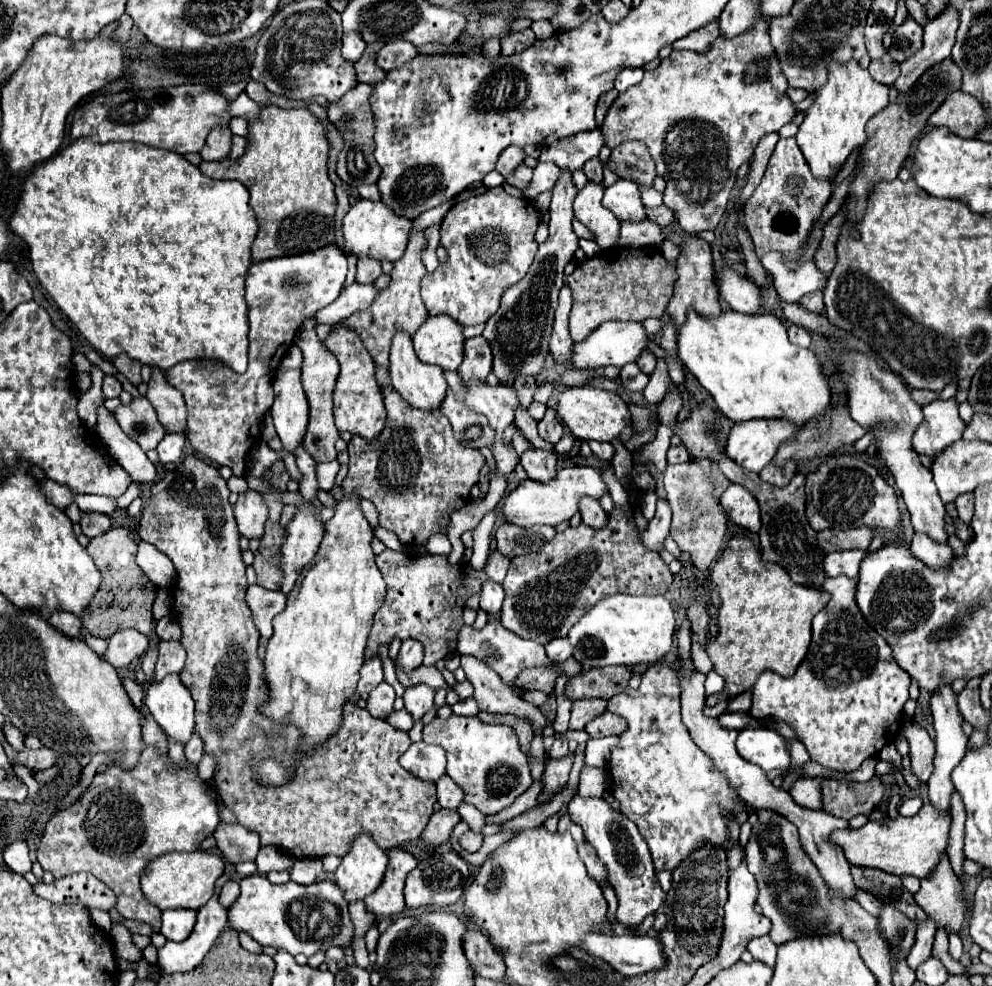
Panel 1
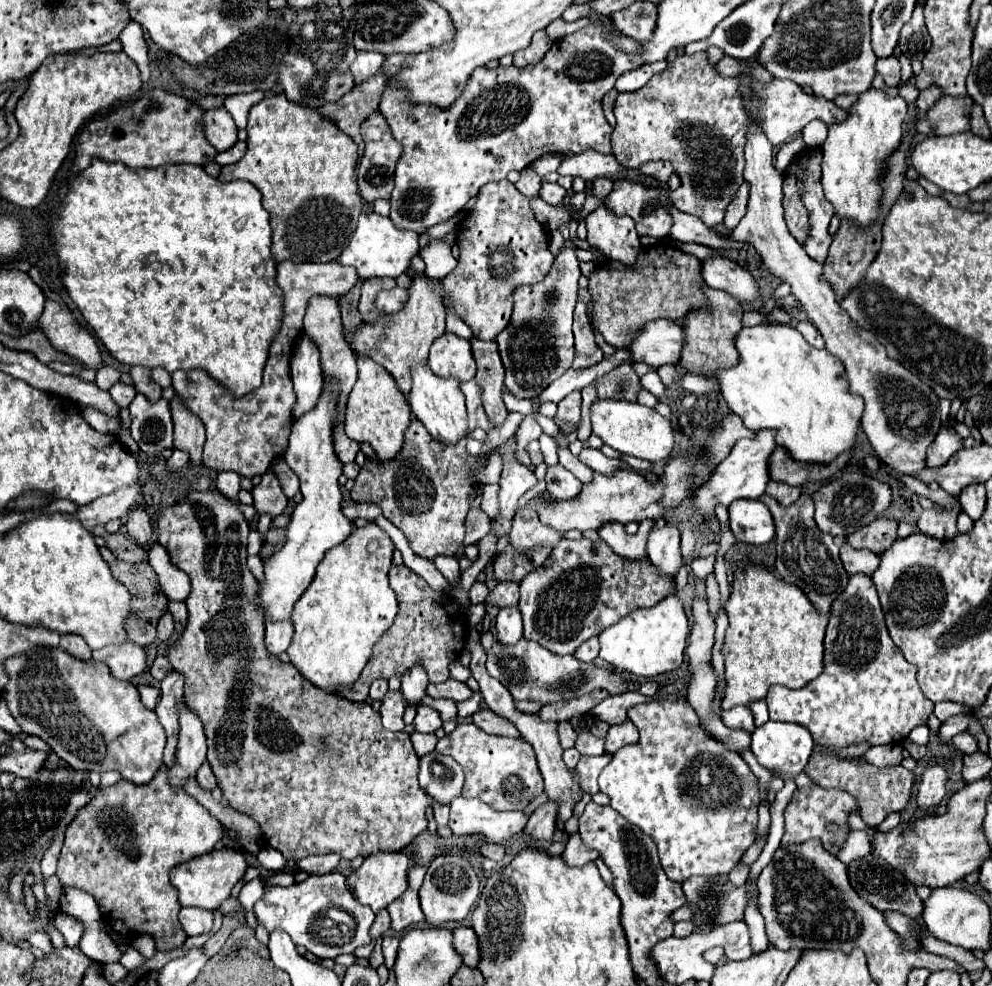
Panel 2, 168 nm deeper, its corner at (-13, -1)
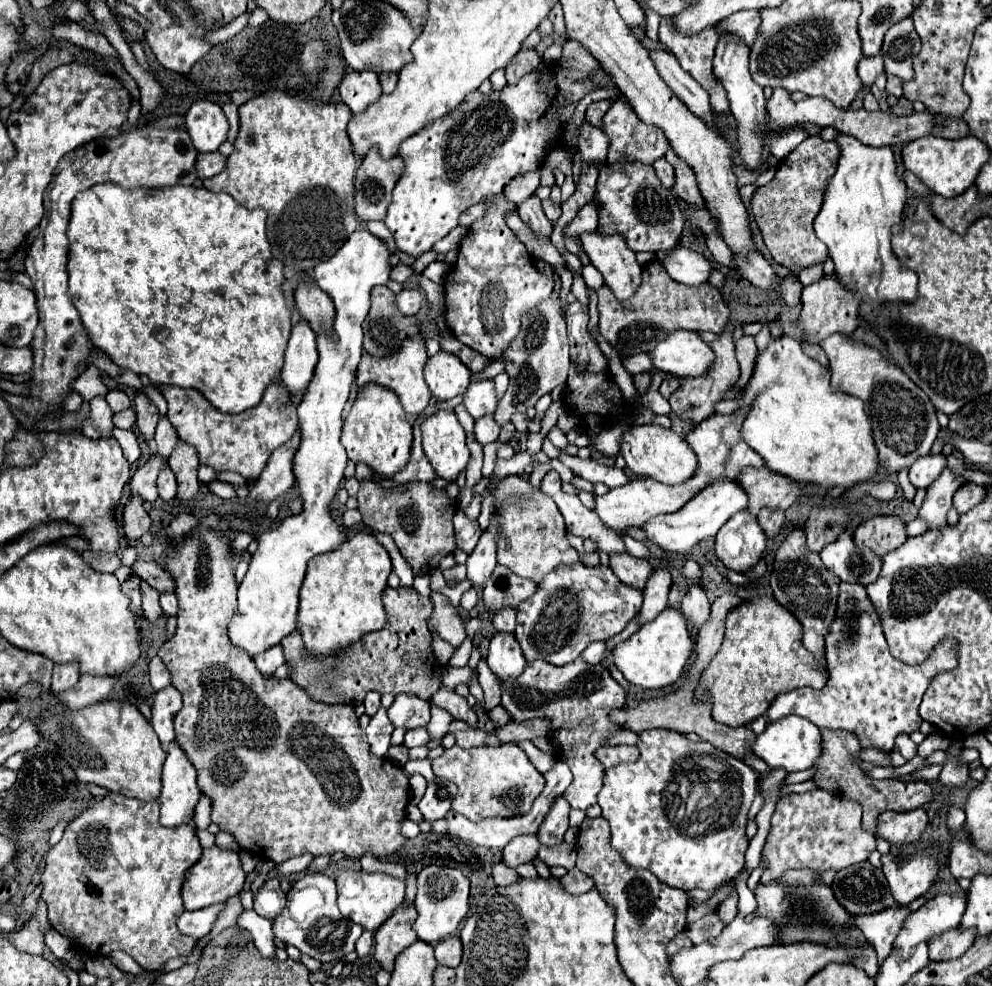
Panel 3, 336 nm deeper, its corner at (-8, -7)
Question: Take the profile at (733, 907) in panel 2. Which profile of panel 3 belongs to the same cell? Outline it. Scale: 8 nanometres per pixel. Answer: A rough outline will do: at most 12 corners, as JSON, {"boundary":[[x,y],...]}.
{"boundary":[[711,913],[687,925],[687,937],[697,945],[715,939],[725,925]]}

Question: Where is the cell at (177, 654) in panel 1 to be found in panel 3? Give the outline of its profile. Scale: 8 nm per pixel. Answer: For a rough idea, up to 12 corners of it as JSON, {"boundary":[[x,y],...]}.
{"boundary":[[175,687],[157,691],[151,709],[159,741],[175,739],[173,719],[181,709]]}

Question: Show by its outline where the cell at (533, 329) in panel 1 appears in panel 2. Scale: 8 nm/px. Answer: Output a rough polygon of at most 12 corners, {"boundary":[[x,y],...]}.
{"boundary":[[580,261],[514,291],[496,337],[506,389],[532,399],[570,369]]}

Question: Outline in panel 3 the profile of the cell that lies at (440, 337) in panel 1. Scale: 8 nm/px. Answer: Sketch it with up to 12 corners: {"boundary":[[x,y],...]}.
{"boundary":[[439,351],[425,365],[437,401],[463,395],[471,371]]}

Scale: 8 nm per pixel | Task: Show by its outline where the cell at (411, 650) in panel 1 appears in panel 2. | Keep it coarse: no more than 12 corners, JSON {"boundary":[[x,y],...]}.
{"boundary":[[416,663],[402,675],[402,695],[408,705],[418,705],[426,695],[428,675]]}

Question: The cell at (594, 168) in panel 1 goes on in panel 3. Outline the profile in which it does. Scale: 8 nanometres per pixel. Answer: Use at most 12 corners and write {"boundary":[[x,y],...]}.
{"boundary":[[591,201],[563,229],[579,241],[581,233],[597,229],[597,205]]}

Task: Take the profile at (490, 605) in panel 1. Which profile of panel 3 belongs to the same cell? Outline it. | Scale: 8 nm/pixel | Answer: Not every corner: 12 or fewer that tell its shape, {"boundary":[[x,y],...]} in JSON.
{"boundary":[[497,633],[485,661],[499,681],[527,665],[515,635]]}

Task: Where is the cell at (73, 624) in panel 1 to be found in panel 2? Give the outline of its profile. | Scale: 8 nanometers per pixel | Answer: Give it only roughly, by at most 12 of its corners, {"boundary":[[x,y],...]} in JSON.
{"boundary":[[62,635],[60,647],[78,659],[92,657],[80,635]]}

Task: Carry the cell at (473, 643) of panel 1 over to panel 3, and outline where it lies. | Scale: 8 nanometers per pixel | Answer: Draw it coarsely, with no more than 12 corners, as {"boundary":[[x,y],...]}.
{"boundary":[[533,661],[501,683],[511,721],[549,719],[573,773],[571,809],[597,803],[595,751],[623,687],[607,667]]}

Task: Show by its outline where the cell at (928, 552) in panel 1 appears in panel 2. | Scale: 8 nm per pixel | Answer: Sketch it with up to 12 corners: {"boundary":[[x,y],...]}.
{"boundary":[[922,511],[918,531],[954,539],[956,511]]}

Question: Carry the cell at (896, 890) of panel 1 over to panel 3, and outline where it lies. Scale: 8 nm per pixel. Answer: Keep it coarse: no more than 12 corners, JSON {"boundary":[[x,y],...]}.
{"boundary":[[869,861],[841,869],[831,885],[851,913],[895,907]]}

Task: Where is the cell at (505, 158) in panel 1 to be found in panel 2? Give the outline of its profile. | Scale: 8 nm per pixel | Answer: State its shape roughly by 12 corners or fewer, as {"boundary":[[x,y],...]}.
{"boundary":[[532,167],[520,171],[516,189],[536,197],[542,177]]}

